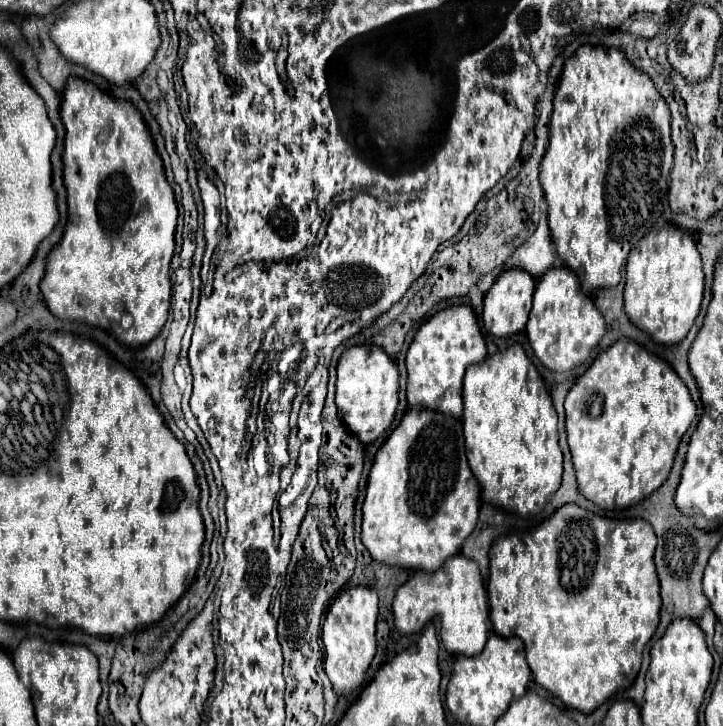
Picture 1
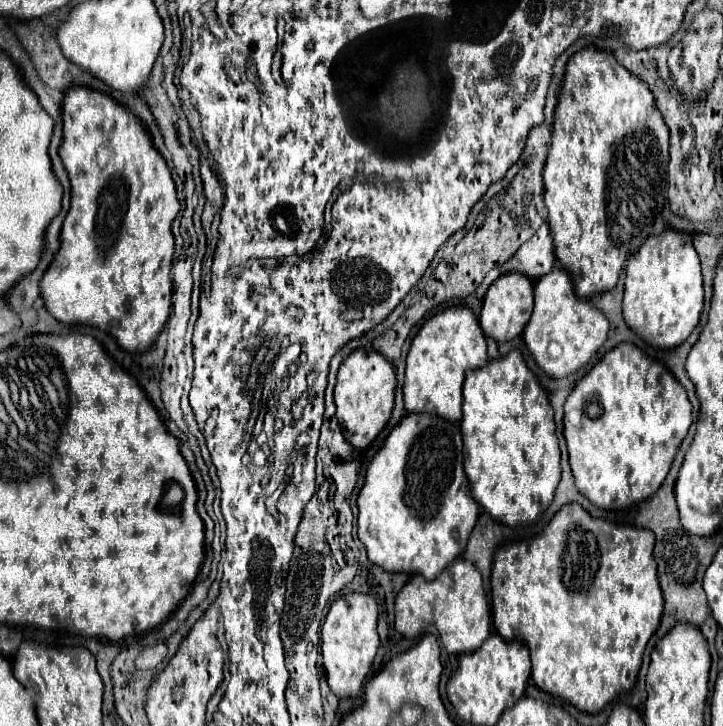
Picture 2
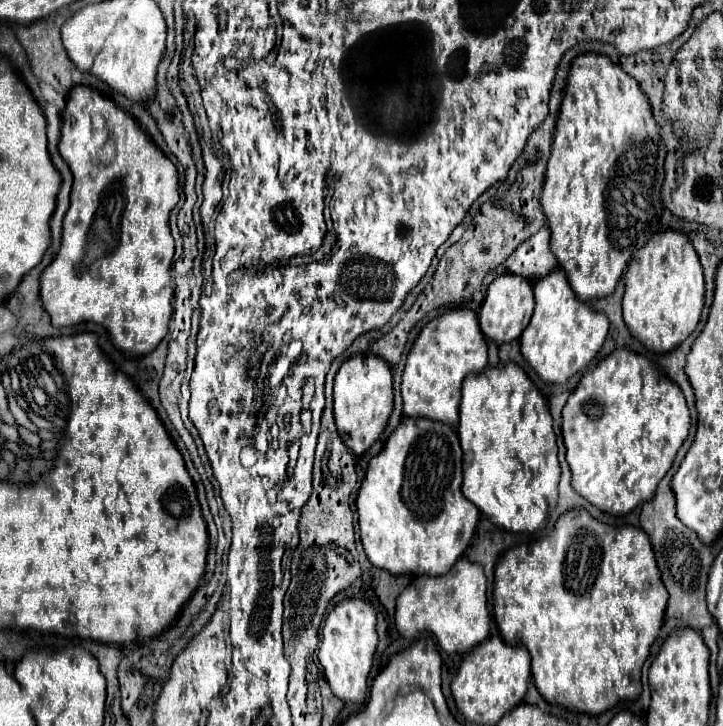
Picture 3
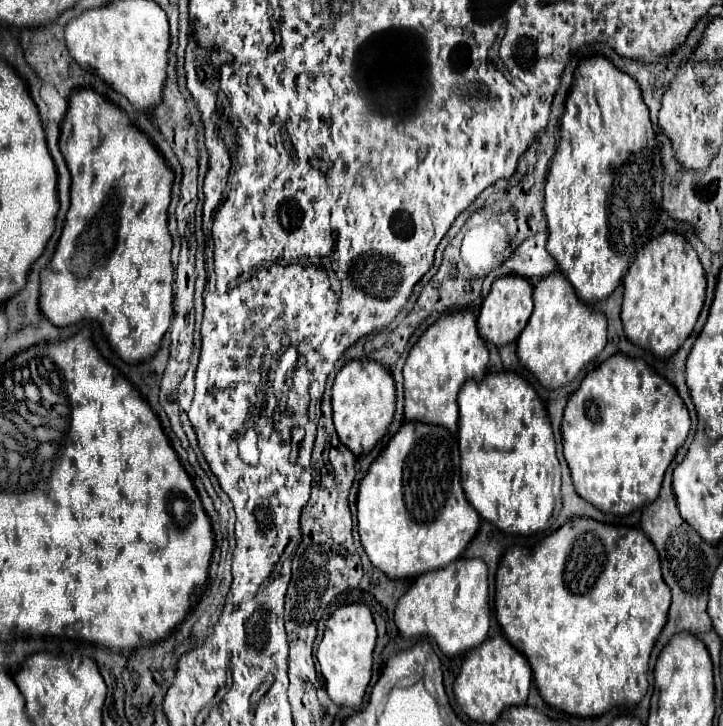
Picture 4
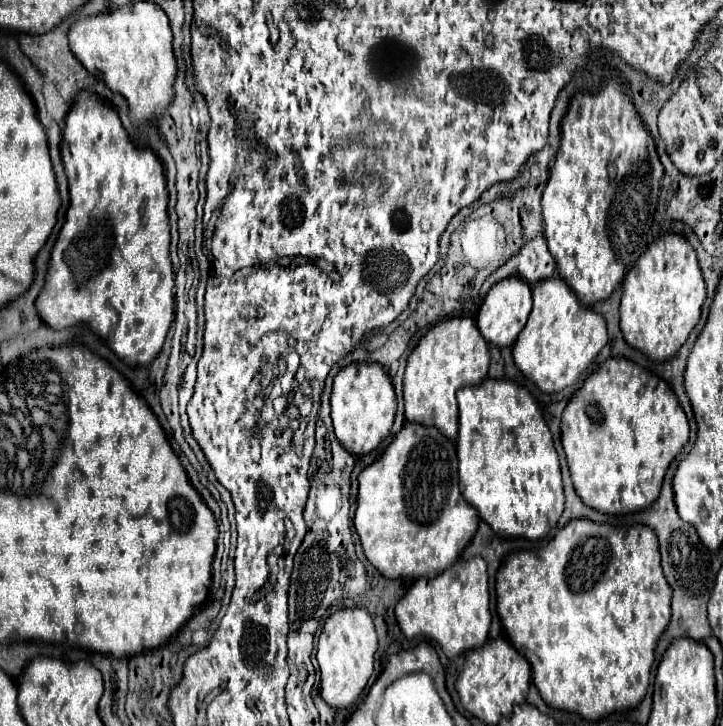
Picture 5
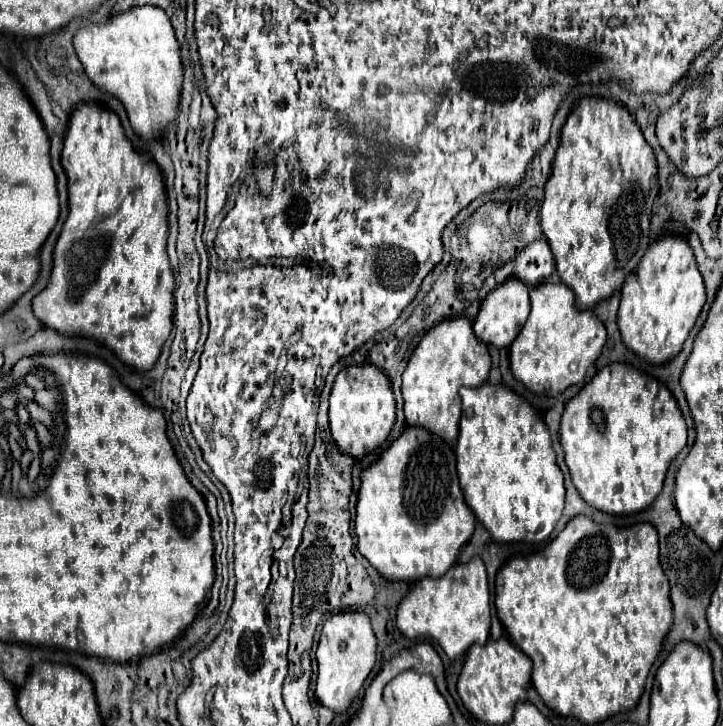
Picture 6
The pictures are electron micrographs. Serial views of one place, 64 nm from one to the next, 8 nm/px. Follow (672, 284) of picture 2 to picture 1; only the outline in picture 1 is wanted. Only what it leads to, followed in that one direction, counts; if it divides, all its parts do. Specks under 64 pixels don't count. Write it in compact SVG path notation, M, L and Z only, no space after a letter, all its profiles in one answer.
M666 224L660 232L650 232L630 252L626 264L624 310L632 324L650 334L658 344L672 346L686 338L692 328L704 294L702 262L690 232Z

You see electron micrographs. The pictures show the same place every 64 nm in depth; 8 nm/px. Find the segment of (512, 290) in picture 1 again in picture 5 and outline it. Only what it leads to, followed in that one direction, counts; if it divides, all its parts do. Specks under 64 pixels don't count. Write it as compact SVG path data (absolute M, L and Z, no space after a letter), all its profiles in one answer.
M506 278L506 280L500 280L498 284L494 284L494 288L490 288L490 292L486 294L486 298L478 310L478 316L476 316L476 326L486 342L496 344L500 348L512 346L514 340L518 338L518 334L522 332L530 310L532 310L532 296L530 296L530 286L526 284L526 280Z

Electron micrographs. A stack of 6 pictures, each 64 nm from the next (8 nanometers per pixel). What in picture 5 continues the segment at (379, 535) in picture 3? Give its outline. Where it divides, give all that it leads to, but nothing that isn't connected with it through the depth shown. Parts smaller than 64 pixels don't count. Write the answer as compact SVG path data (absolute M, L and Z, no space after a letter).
M406 424L386 452L358 476L358 508L354 526L360 536L360 544L368 562L384 578L422 578L444 572L452 566L466 544L472 540L478 528L478 514L460 494L458 488L458 460L456 446L438 428L426 428L422 424Z

